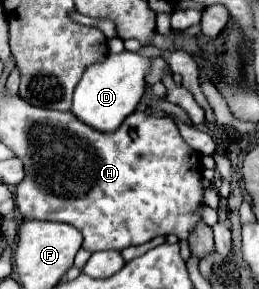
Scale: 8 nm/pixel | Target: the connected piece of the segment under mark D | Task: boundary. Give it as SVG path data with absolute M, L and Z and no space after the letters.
M123 51L119 55L109 55L103 63L87 67L79 85L73 93L71 113L85 125L101 131L113 133L131 115L145 91L145 75L149 71L149 59L131 51Z

